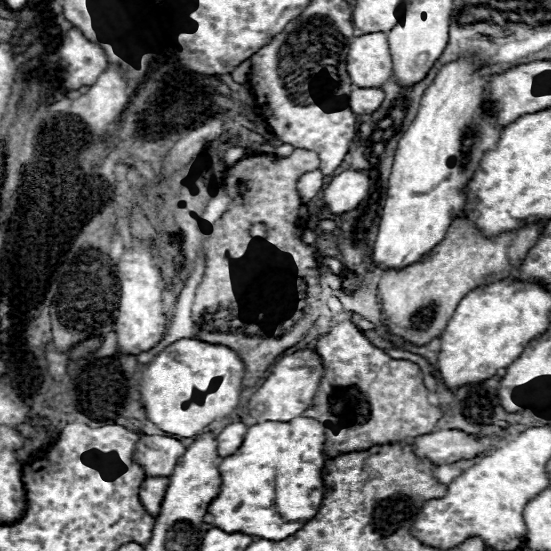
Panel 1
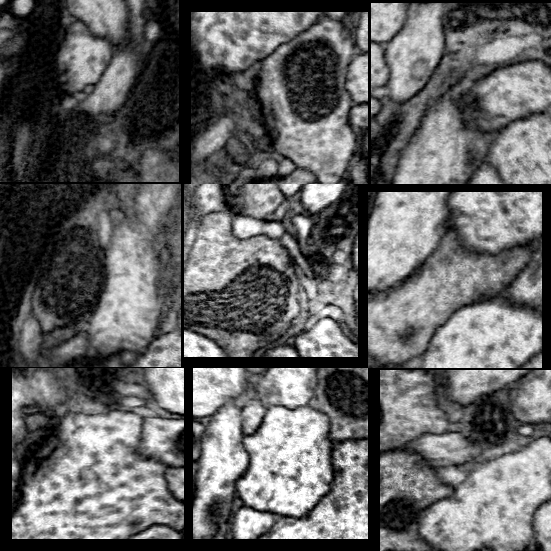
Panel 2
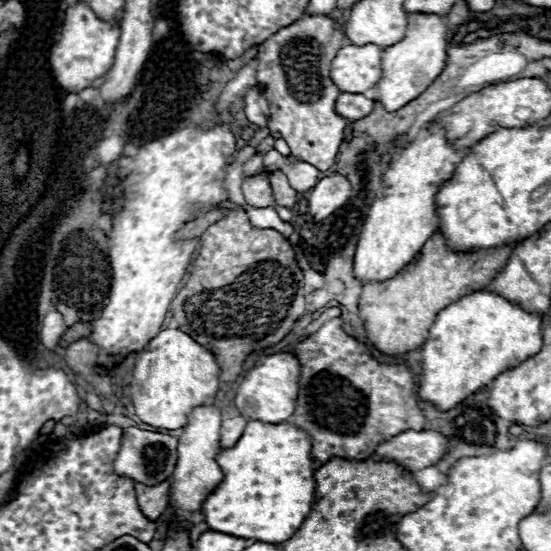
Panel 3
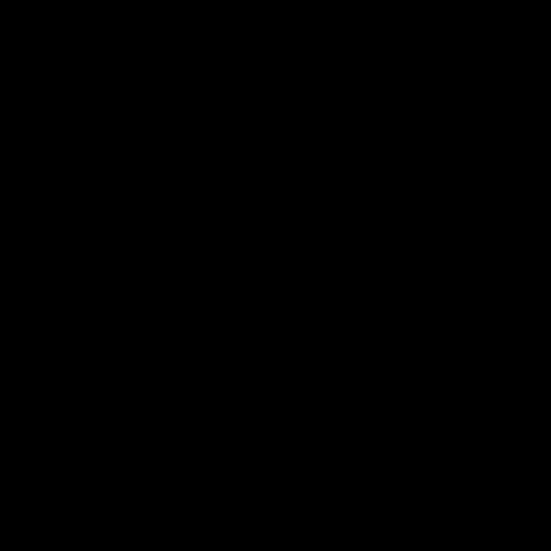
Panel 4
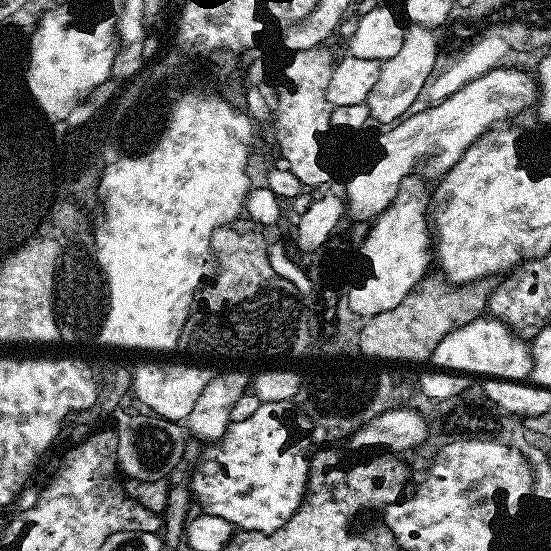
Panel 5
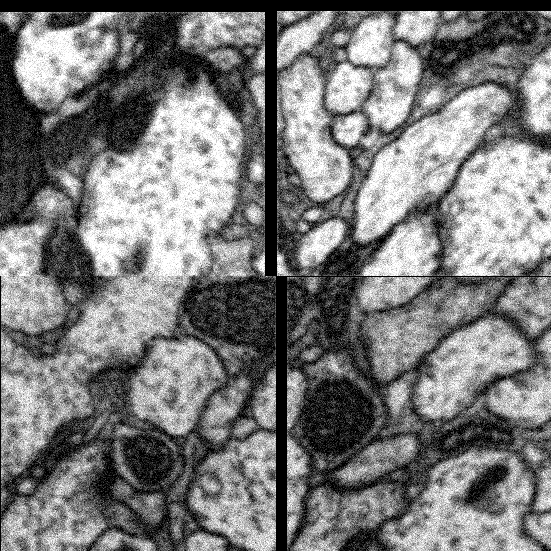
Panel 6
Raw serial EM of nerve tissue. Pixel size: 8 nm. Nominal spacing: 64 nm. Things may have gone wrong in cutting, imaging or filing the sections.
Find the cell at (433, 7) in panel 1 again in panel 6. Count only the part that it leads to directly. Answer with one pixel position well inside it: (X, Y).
(394, 89)

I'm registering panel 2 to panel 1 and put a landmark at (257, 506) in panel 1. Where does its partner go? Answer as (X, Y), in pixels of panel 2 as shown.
(282, 484)

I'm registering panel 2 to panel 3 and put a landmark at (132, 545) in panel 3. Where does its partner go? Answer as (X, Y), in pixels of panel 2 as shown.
(164, 532)

